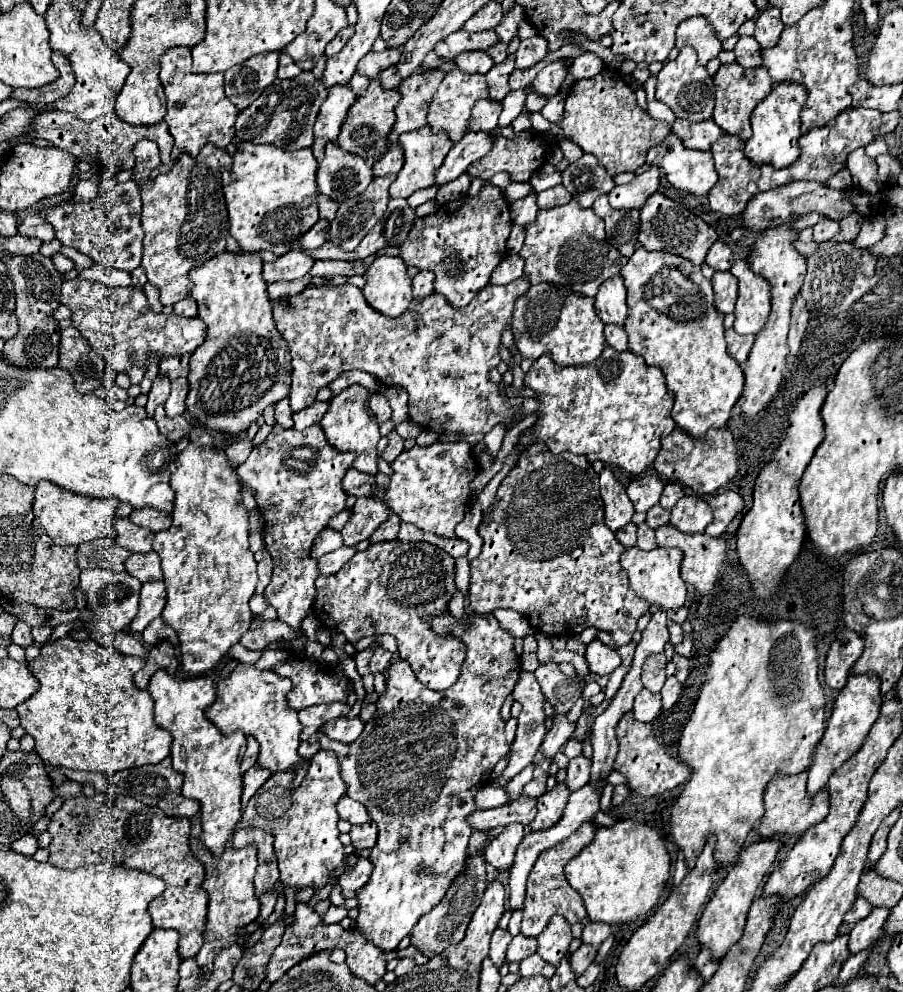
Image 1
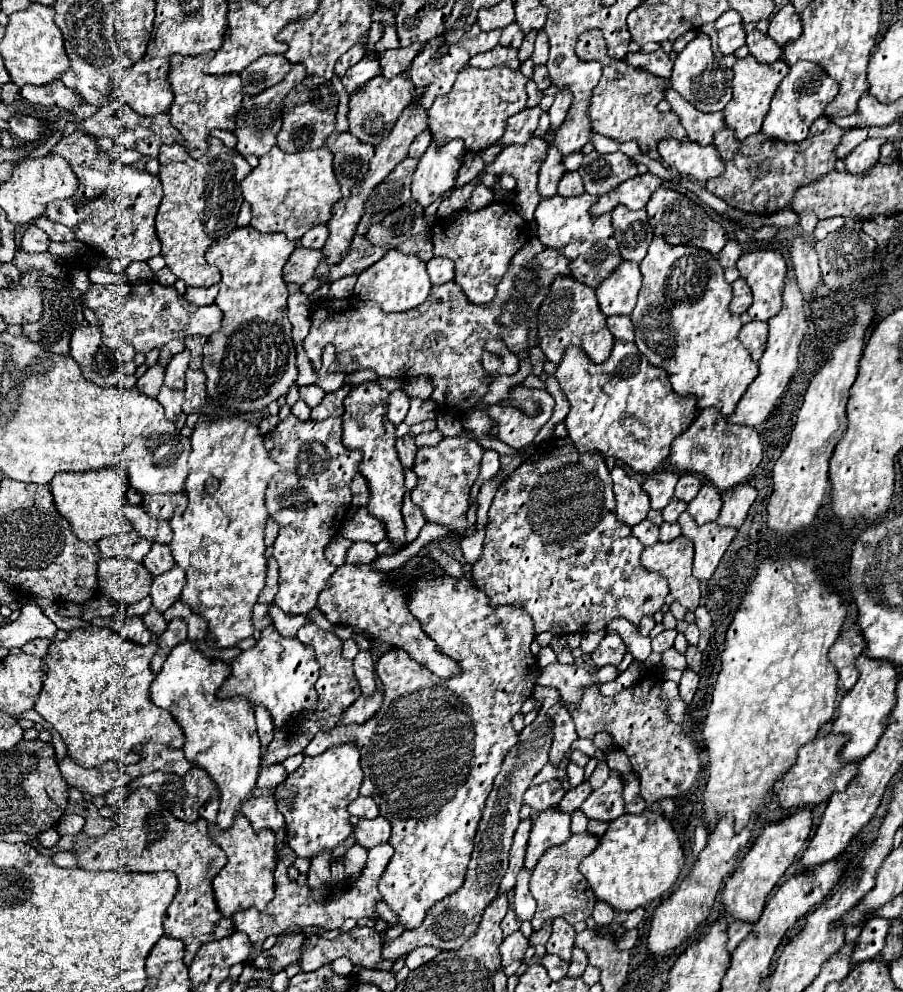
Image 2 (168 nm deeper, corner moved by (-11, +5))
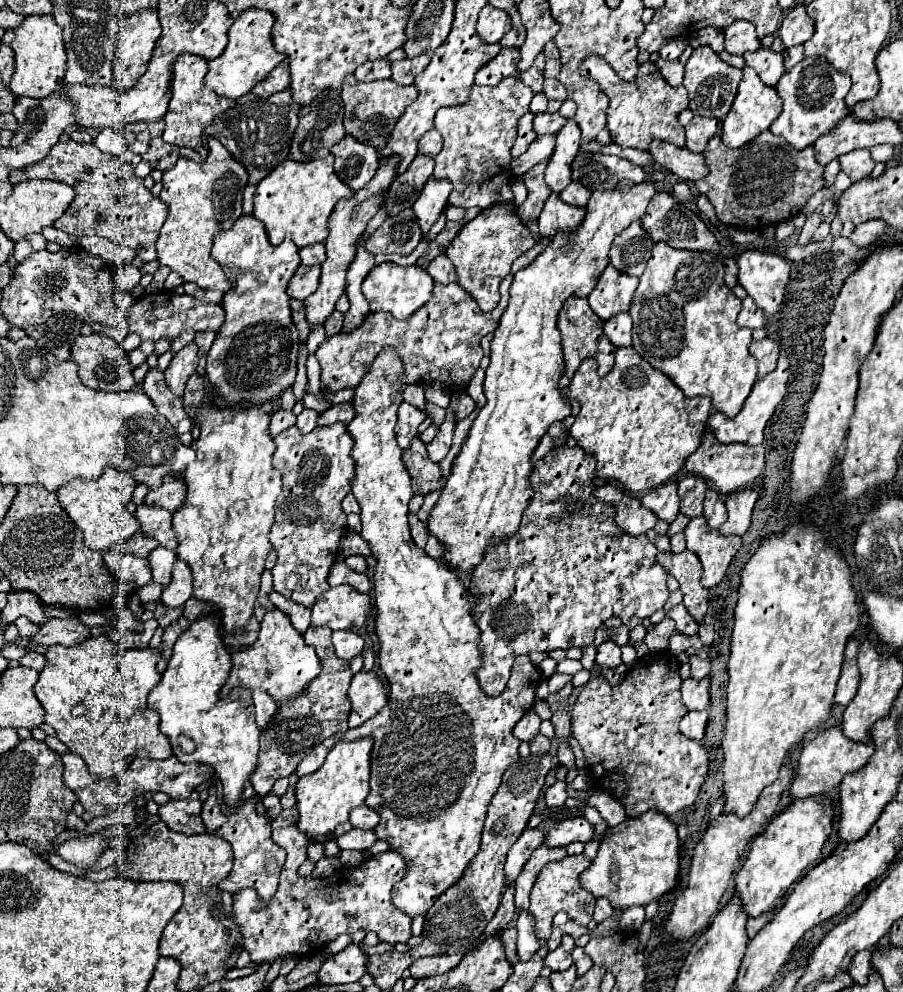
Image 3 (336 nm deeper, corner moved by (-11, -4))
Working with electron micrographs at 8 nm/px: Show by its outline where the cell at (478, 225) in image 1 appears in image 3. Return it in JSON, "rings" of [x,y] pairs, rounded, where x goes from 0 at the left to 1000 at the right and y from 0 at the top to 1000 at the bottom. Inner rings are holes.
{"rings":[[[545,208],[518,226],[514,226],[492,256],[501,262],[505,270],[507,286],[529,304],[534,315],[543,315],[554,302],[551,288],[556,280],[565,274],[567,264],[578,258],[591,244],[594,242],[589,240],[585,228],[578,226],[571,214],[563,214],[556,208]]]}

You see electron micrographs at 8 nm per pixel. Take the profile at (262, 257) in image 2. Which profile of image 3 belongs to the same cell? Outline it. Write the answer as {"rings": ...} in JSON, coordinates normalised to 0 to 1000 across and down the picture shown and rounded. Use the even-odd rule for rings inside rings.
{"rings":[[[266,218],[255,232],[239,236],[235,260],[250,274],[257,290],[246,300],[250,323],[228,359],[233,387],[241,399],[255,407],[288,409],[292,405],[303,405],[328,381],[332,343],[323,327],[317,286],[332,268],[330,250],[321,242],[301,248],[290,224],[281,218]]]}

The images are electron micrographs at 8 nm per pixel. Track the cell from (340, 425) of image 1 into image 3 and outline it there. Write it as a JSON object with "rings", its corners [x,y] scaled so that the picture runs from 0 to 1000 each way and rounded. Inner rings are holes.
{"rings":[[[427,351],[423,353],[410,375],[401,381],[401,385],[394,389],[394,397],[392,397],[392,403],[390,403],[390,409],[394,413],[394,419],[392,423],[385,427],[385,435],[392,444],[392,452],[390,452],[390,462],[394,466],[394,478],[392,478],[392,484],[390,484],[390,498],[394,500],[394,504],[399,506],[399,522],[401,522],[401,536],[399,540],[410,548],[412,552],[412,558],[419,563],[419,569],[416,569],[416,575],[414,575],[414,611],[419,613],[416,617],[416,639],[421,643],[421,657],[419,657],[419,669],[421,669],[421,675],[425,677],[430,690],[432,690],[432,702],[430,702],[430,710],[414,722],[410,724],[408,728],[403,728],[401,732],[396,734],[388,734],[383,736],[381,740],[372,740],[368,744],[361,744],[357,750],[352,750],[328,774],[328,780],[330,782],[337,782],[337,780],[343,780],[346,776],[350,776],[361,760],[370,754],[372,748],[379,748],[379,746],[396,746],[396,744],[405,744],[410,742],[414,752],[412,752],[412,764],[410,764],[410,800],[405,804],[405,813],[419,817],[421,821],[421,831],[414,835],[416,843],[421,847],[427,847],[432,851],[432,855],[441,861],[447,863],[450,867],[450,883],[436,891],[436,897],[434,897],[434,911],[445,917],[447,921],[452,921],[454,925],[461,925],[465,921],[472,921],[476,917],[476,913],[483,909],[483,905],[494,899],[494,895],[498,895],[501,891],[505,891],[509,885],[512,885],[512,879],[516,875],[516,871],[520,871],[520,867],[527,863],[529,855],[532,855],[532,841],[534,841],[534,833],[536,833],[536,825],[538,825],[538,815],[547,802],[547,798],[551,796],[554,792],[554,786],[556,786],[556,780],[558,776],[569,770],[576,762],[574,762],[574,752],[576,752],[576,746],[567,740],[567,734],[571,732],[571,728],[585,718],[589,716],[591,708],[594,708],[594,696],[596,696],[596,690],[600,685],[600,679],[598,675],[587,667],[585,661],[574,661],[567,669],[567,677],[565,677],[565,685],[563,685],[563,692],[558,694],[558,698],[554,702],[538,702],[538,698],[532,694],[532,688],[527,683],[527,677],[532,675],[534,671],[534,657],[529,653],[529,647],[532,647],[532,633],[523,621],[523,613],[532,607],[529,601],[520,599],[514,589],[509,587],[509,583],[505,579],[501,579],[496,573],[489,571],[487,565],[481,565],[476,563],[467,552],[463,552],[458,546],[456,546],[456,540],[454,540],[454,532],[452,532],[452,506],[454,502],[458,500],[456,492],[454,492],[454,480],[452,480],[452,474],[447,472],[447,466],[445,466],[445,454],[441,452],[439,444],[436,444],[436,427],[439,427],[439,413],[441,413],[441,407],[445,405],[443,401],[443,393],[447,391],[445,385],[441,385],[441,377],[445,375],[445,365],[443,361],[439,359],[439,355],[434,351]]]}

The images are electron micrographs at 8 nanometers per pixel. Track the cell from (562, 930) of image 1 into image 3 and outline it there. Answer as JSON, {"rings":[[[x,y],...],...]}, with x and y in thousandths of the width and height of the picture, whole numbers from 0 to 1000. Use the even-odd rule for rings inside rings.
{"rings":[[[622,944],[622,950],[616,958],[607,960],[607,964],[602,966],[602,972],[611,978],[611,980],[622,980],[627,976],[633,974],[633,958],[636,958],[636,946],[633,944]]]}

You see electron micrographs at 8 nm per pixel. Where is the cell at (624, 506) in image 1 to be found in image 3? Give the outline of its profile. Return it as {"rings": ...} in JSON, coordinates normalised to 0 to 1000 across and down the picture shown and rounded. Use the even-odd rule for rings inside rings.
{"rings":[[[671,488],[671,490],[664,490],[660,492],[660,500],[664,502],[667,498],[667,504],[673,506],[673,508],[680,508],[682,512],[682,528],[698,540],[709,540],[709,538],[715,538],[720,532],[724,532],[724,528],[729,526],[729,522],[724,520],[724,516],[715,514],[707,502],[684,494],[680,488]]]}

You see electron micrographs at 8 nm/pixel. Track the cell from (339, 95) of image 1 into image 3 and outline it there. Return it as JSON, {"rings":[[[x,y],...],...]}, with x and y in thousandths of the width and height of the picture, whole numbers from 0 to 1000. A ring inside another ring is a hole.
{"rings":[[[419,60],[419,63],[405,63],[401,67],[394,69],[396,71],[405,71],[401,81],[403,83],[414,83],[414,81],[423,81],[423,79],[432,79],[432,63],[430,60]]]}

